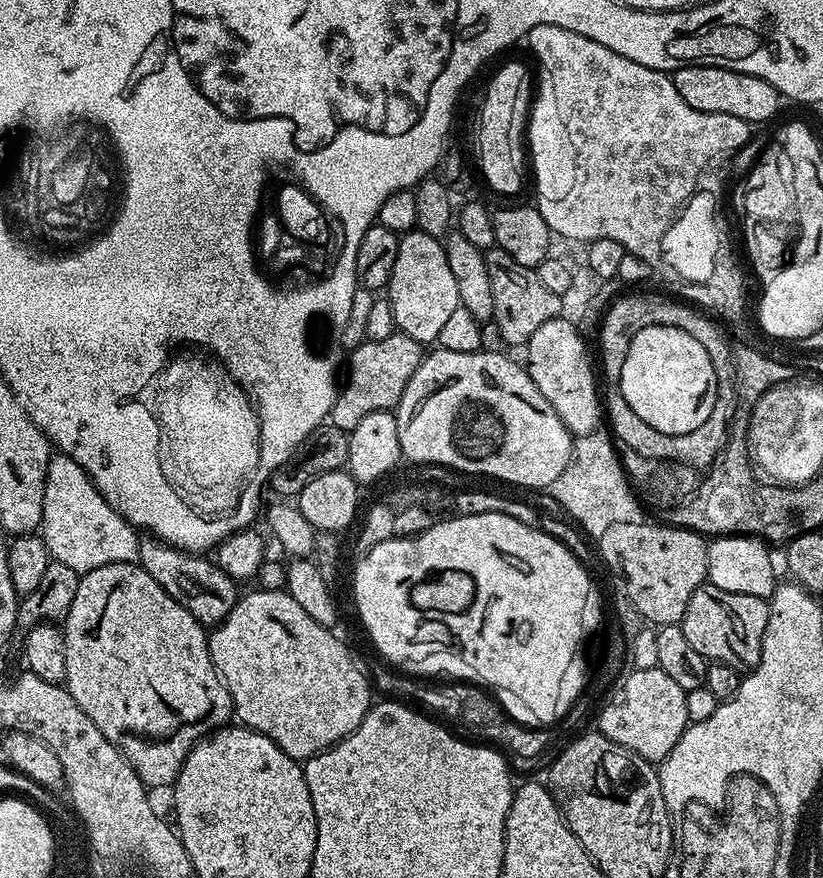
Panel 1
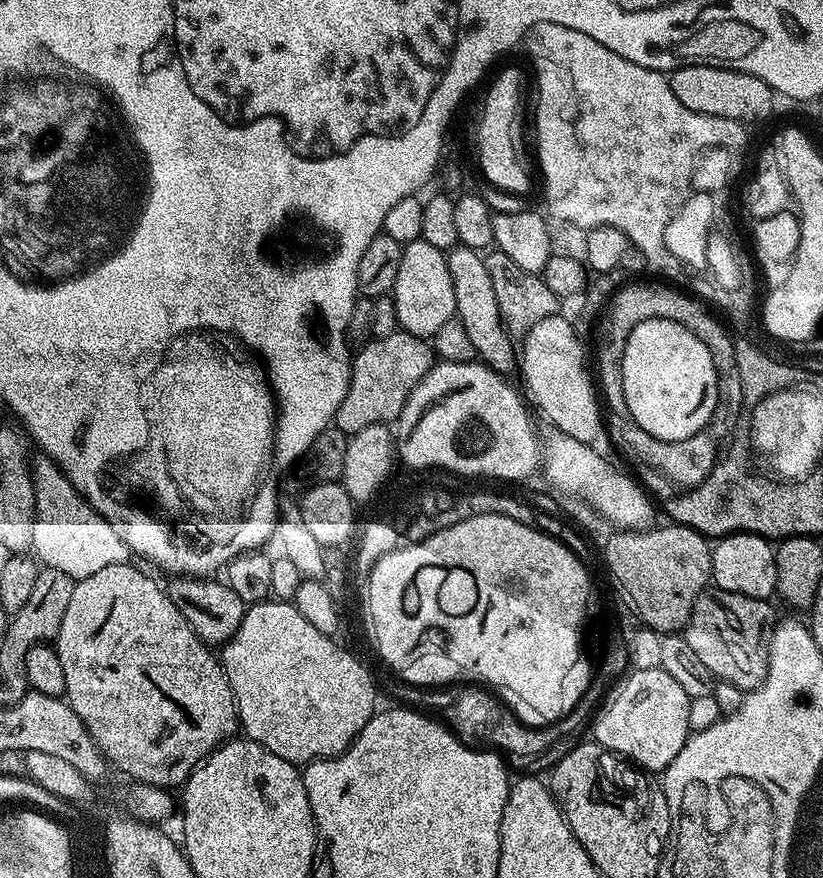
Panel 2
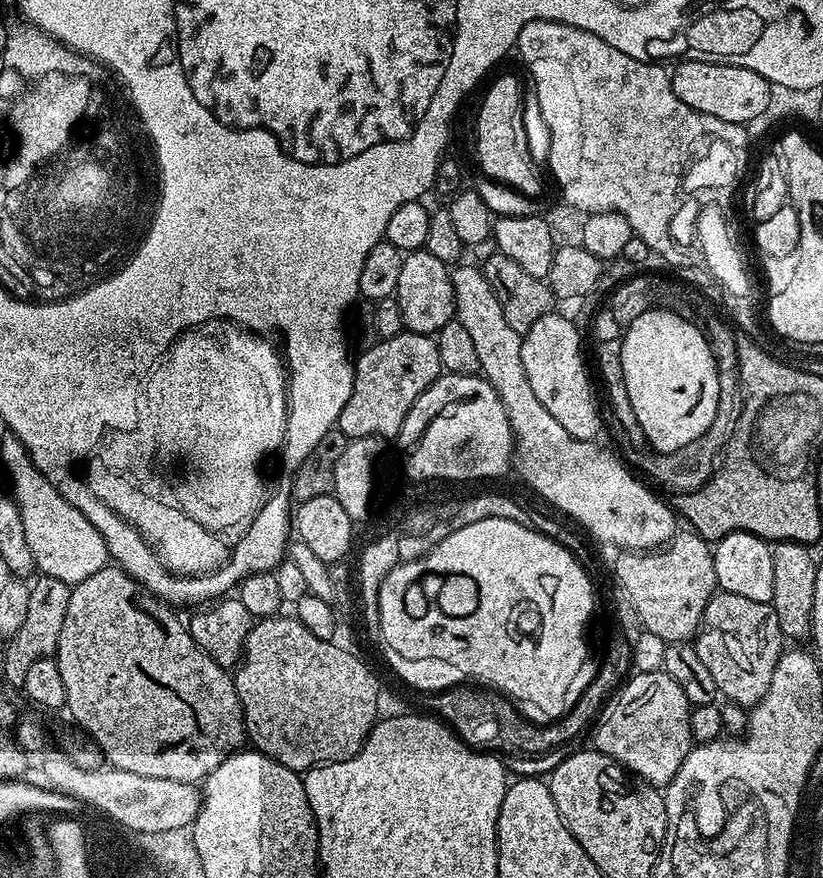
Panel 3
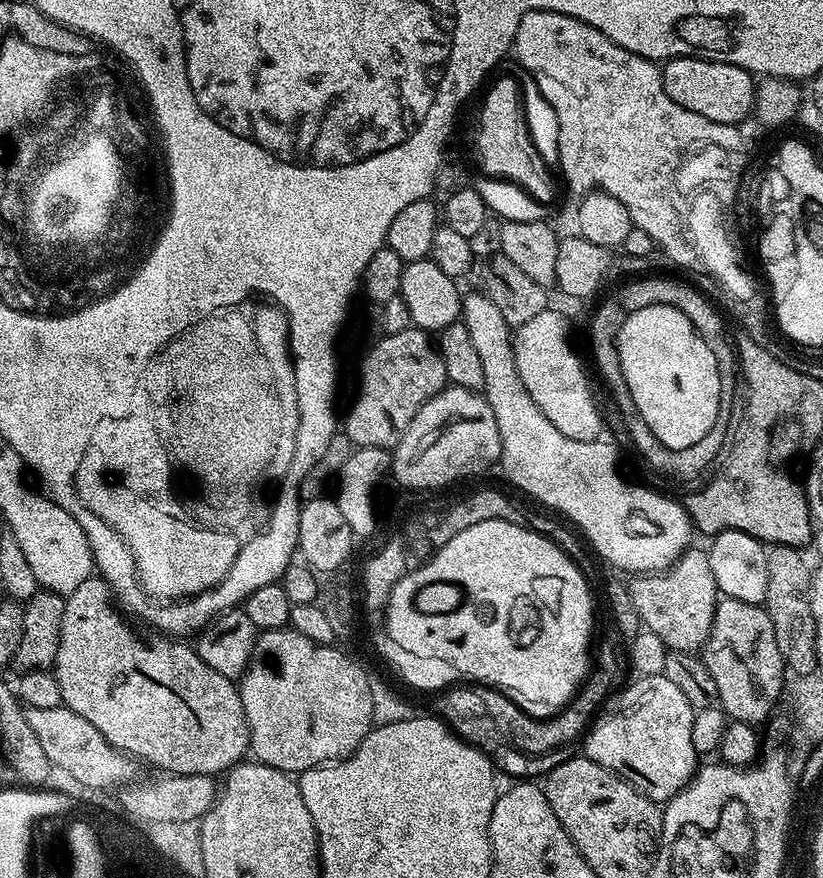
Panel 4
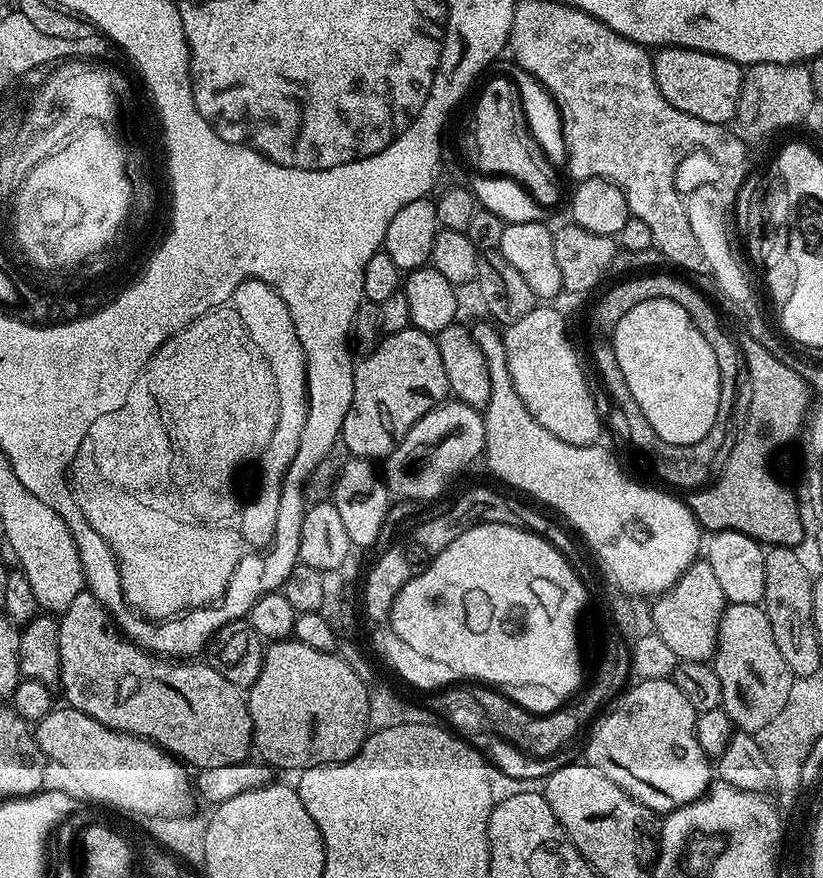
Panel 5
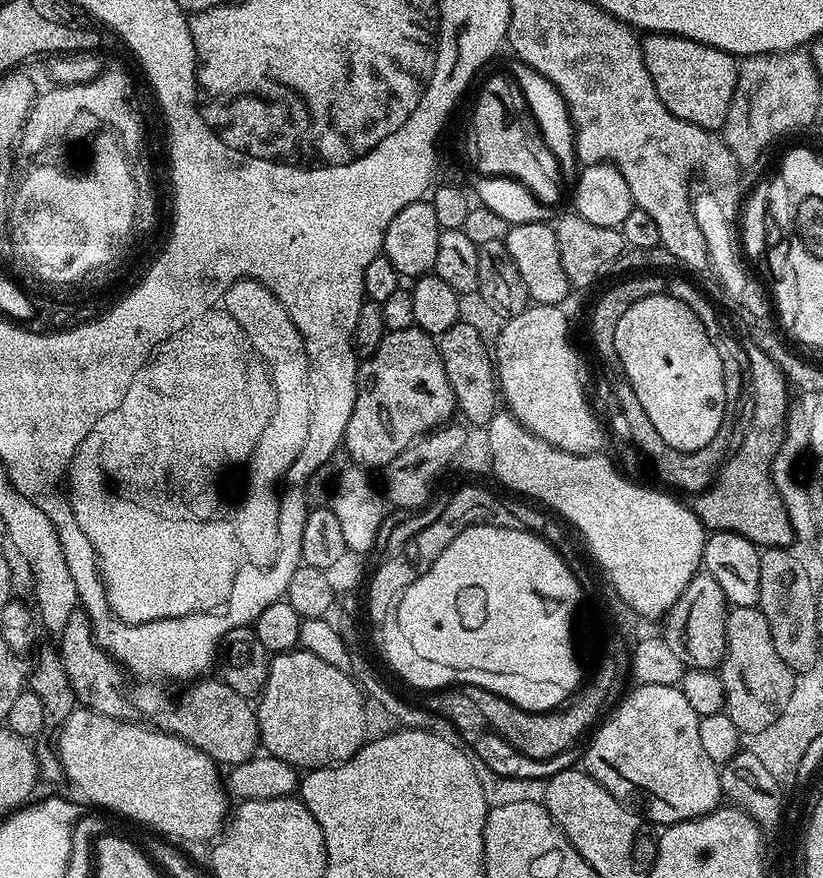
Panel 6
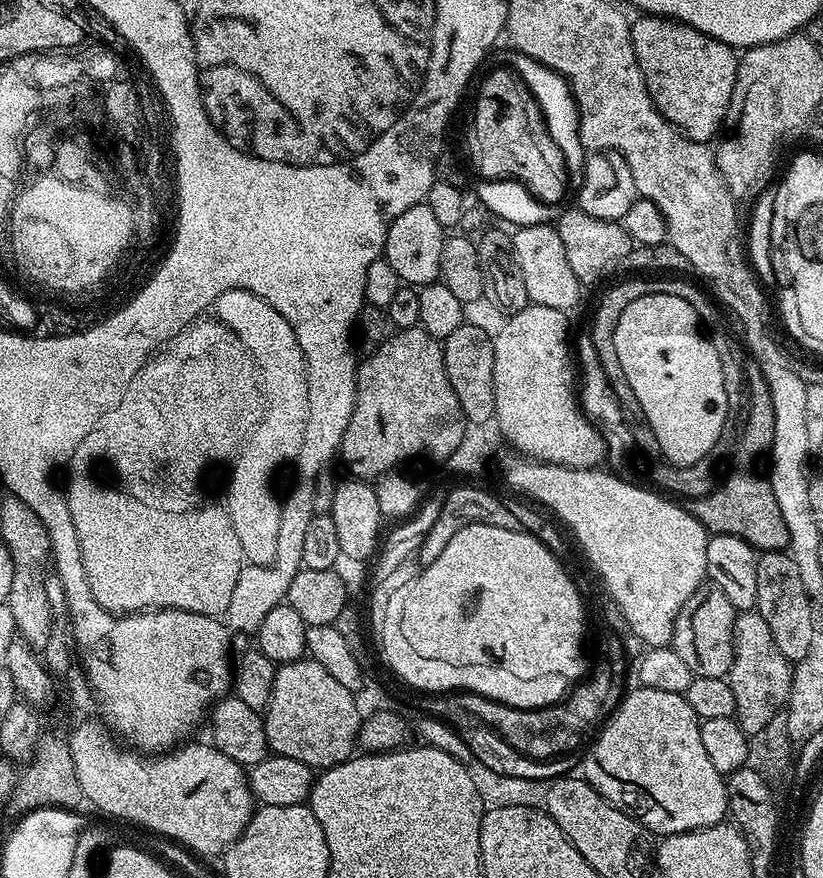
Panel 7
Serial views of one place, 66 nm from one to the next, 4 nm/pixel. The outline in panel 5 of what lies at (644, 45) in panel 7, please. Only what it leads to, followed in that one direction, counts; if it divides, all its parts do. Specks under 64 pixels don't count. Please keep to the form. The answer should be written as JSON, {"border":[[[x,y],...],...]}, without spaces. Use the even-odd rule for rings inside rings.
{"border":[[[664,46],[659,49],[660,52],[657,56],[654,56],[654,71],[656,74],[656,85],[660,87],[660,92],[666,97],[669,102],[672,103],[675,108],[682,110],[686,114],[690,114],[694,118],[699,120],[705,120],[711,124],[723,124],[729,123],[736,115],[736,105],[740,103],[740,85],[742,83],[742,68],[737,64],[735,60],[727,60],[724,56],[715,56],[712,52],[698,52],[695,48],[677,48],[675,46]]]}

